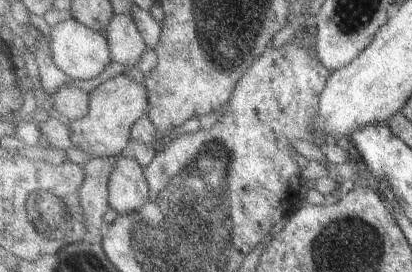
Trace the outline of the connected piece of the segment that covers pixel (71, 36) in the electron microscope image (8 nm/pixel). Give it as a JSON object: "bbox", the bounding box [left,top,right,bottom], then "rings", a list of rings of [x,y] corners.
{"bbox":[49,19,113,80],"rings":[[[67,19],[51,28],[49,41],[53,62],[72,79],[91,80],[91,78],[97,78],[113,61],[108,38],[103,33],[80,23],[77,19]]]}

